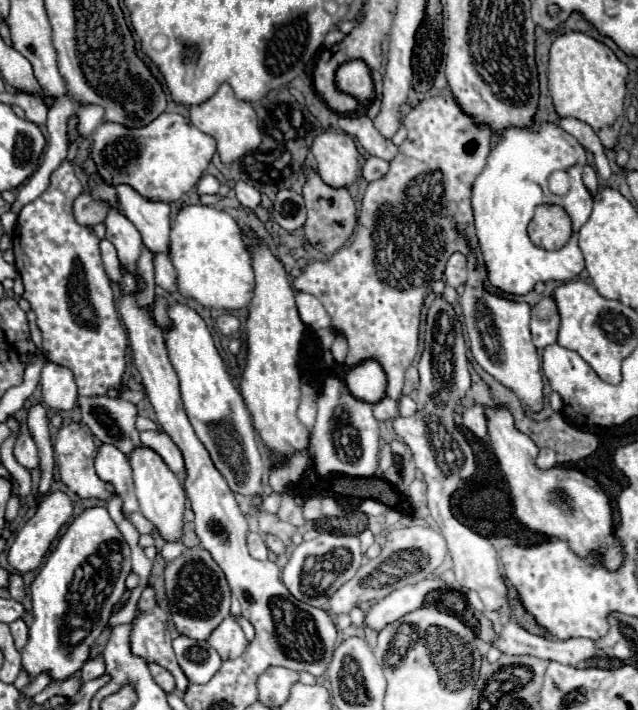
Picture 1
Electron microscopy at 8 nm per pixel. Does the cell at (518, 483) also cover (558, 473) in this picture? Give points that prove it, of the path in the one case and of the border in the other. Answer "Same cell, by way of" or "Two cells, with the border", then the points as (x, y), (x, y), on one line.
Same cell, by way of (538, 478)

